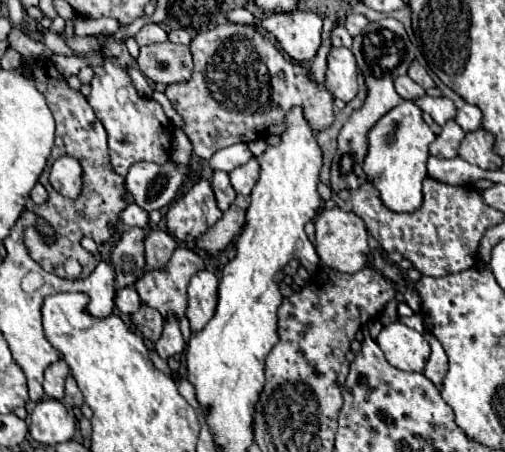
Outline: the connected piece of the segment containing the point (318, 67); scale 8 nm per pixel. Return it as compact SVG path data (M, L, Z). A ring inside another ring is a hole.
M330 41L322 43L322 47L318 49L318 55L314 57L312 67L310 67L310 73L312 73L312 77L318 83L324 83L324 71L326 71L326 55L328 55L328 51L330 51Z

